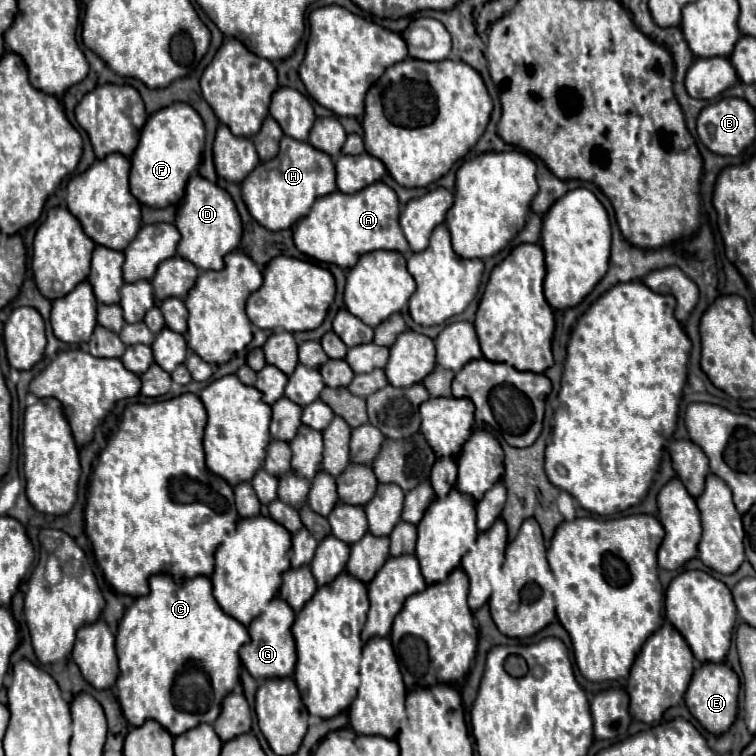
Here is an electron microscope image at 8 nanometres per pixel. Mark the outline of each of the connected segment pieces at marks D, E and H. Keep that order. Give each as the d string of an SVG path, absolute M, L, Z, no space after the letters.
M193 175L189 179L187 191L177 209L175 227L181 233L181 241L177 245L179 257L191 261L203 271L223 269L223 257L235 251L241 241L241 219L231 195L201 175Z
M707 663L693 673L693 679L685 693L685 703L689 713L701 723L703 729L707 729L713 735L721 735L735 721L737 695L739 695L739 677L735 675L735 671L725 663Z
M283 137L279 155L271 161L259 163L241 183L243 201L251 217L271 231L293 227L311 211L315 199L333 191L337 191L333 159L327 157L327 153L311 147L307 141L295 141L293 137Z

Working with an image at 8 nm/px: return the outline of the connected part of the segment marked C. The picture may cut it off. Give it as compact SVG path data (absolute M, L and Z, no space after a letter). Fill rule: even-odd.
M153 575L149 579L149 595L135 599L125 611L117 631L117 657L121 669L117 679L117 699L125 719L133 727L153 719L173 737L201 723L213 723L221 713L221 701L239 681L239 647L245 643L247 629L237 619L223 613L211 595L211 581L207 577L193 577L183 585L177 585L169 575Z

